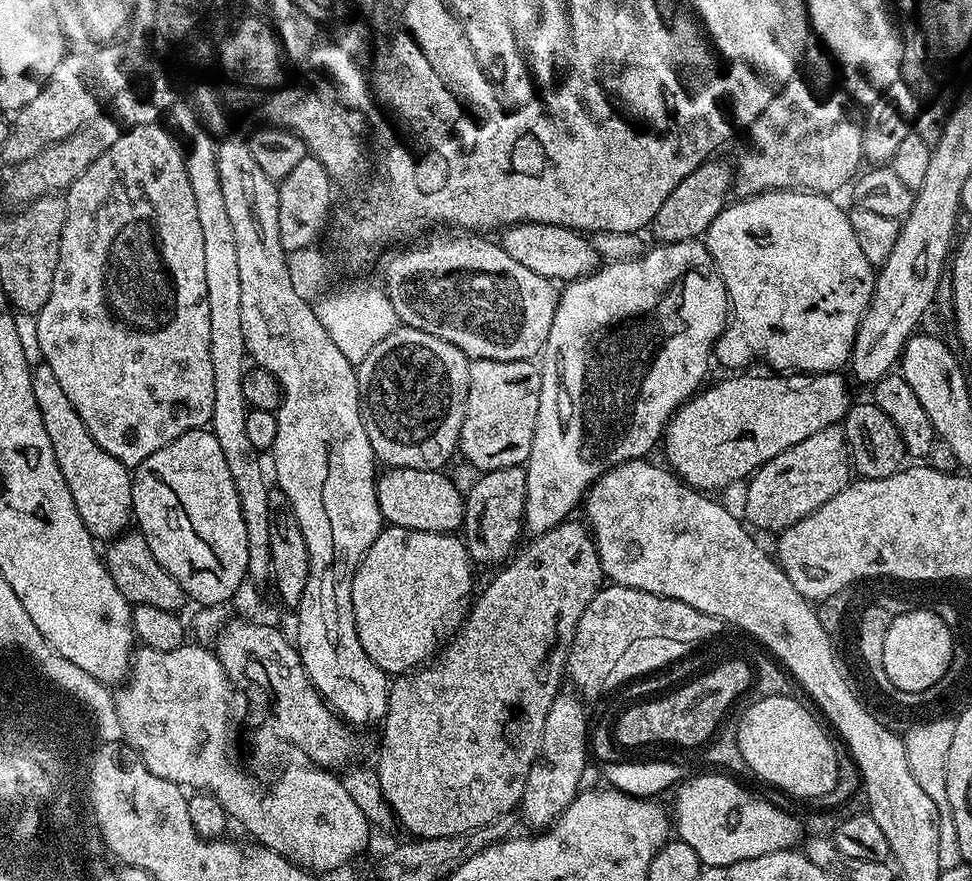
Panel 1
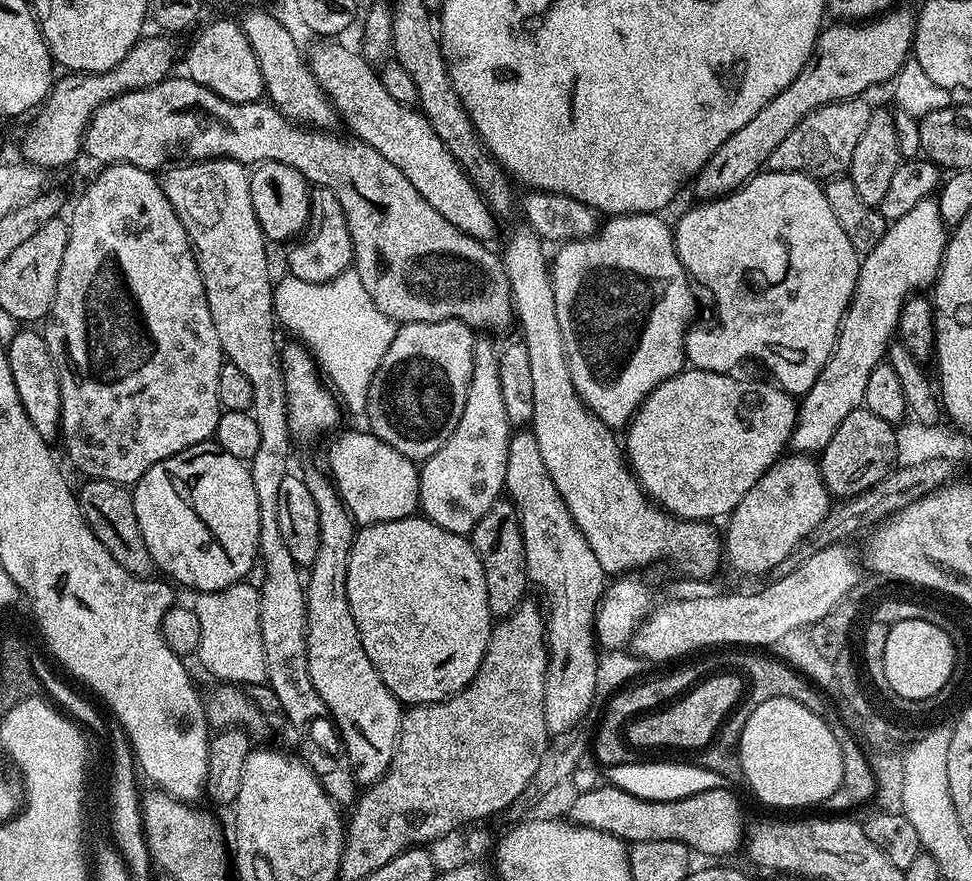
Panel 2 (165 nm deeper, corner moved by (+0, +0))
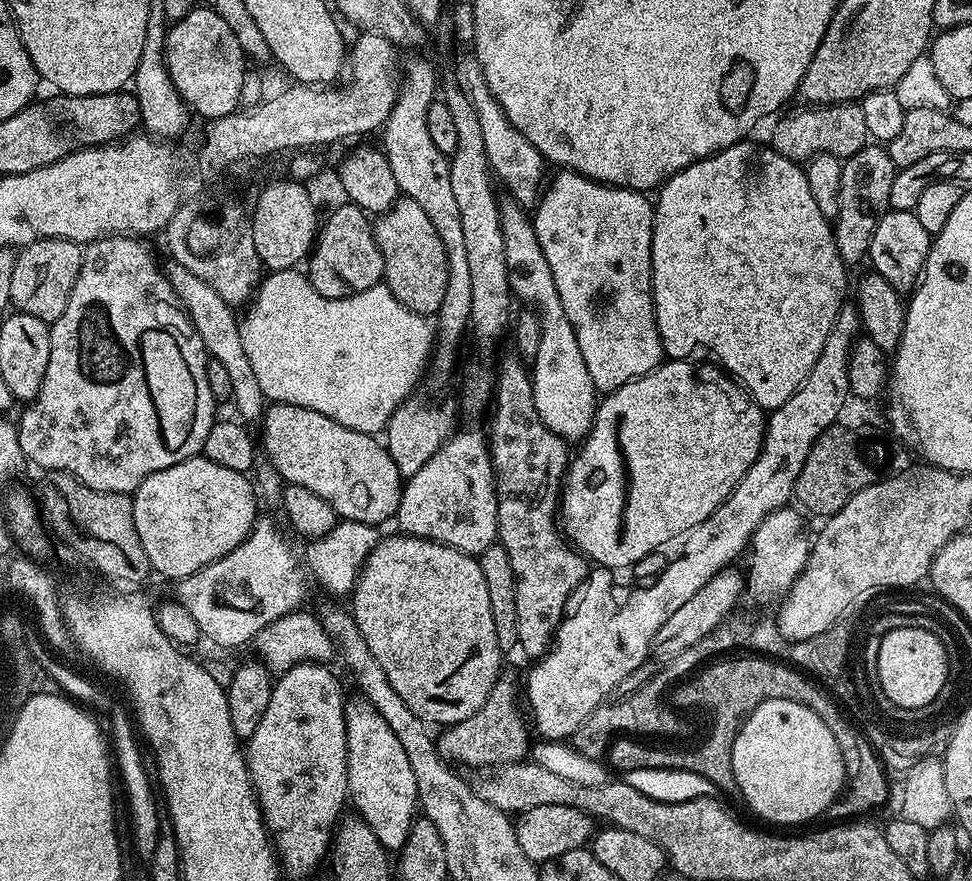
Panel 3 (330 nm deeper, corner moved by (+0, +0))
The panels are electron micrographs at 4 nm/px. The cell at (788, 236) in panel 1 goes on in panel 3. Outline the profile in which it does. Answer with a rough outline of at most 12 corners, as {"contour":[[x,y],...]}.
{"contour":[[741,142],[661,184],[665,357],[765,410],[848,272],[804,168]]}

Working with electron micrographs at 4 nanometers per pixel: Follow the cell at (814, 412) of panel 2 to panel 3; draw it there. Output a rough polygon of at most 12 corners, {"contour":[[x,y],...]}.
{"contour":[[845,306],[742,482],[630,568],[593,567],[522,684],[571,738],[670,614],[741,559],[837,423]]}

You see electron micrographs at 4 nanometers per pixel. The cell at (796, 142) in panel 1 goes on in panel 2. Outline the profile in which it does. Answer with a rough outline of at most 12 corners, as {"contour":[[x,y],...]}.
{"contour":[[864,98],[806,114],[767,167],[845,175],[874,111]]}

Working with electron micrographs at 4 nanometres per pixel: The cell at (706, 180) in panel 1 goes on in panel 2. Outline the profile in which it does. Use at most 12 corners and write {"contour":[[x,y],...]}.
{"contour":[[913,9],[829,23],[806,66],[694,180],[742,187],[806,114],[895,80]]}

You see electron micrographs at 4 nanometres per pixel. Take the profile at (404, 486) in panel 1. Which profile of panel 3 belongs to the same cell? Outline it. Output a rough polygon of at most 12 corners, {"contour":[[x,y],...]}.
{"contour":[[306,406],[265,407],[267,463],[340,520],[381,526],[404,489],[387,447]]}

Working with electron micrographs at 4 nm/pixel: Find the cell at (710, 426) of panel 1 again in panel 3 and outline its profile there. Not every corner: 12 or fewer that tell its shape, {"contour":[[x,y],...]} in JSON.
{"contour":[[665,359],[597,403],[568,543],[630,568],[710,518],[765,409]]}

